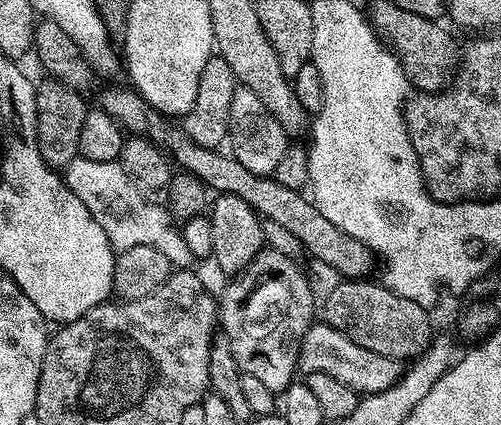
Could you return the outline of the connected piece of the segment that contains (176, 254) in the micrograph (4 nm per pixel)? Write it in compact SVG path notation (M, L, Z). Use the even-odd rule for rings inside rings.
M75 157L66 167L65 180L73 195L89 207L89 215L101 223L101 231L105 231L112 249L122 251L131 247L155 247L176 270L186 270L190 266L187 264L192 264L189 246L170 212L162 204L159 206L146 201L143 198L146 196L135 188L134 181L128 178L127 170L119 161L97 163L93 159Z

